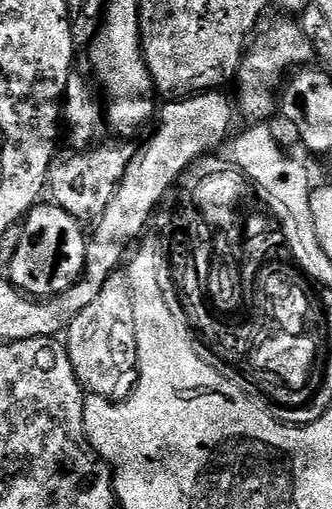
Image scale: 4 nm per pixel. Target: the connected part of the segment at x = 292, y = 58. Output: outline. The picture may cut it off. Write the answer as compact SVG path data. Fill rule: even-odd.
M287 19L287 20L291 20L291 21L279 21L279 22L277 22L276 25L273 26L272 29L269 30L268 33L265 34L264 37L261 38L260 41L256 43L256 45L254 42L254 44L252 44L250 46L250 48L248 48L246 50L243 62L241 62L239 64L239 71L235 75L233 85L234 85L234 88L235 87L239 88L239 101L238 101L238 97L237 97L238 112L240 114L242 114L242 116L244 113L244 115L247 116L249 119L248 122L251 122L251 123L270 122L272 120L270 117L273 116L274 113L276 116L276 113L277 113L277 94L280 92L281 86L284 84L285 78L288 76L287 69L291 69L290 71L295 71L295 70L298 70L300 67L310 66L312 64L312 62L314 62L316 60L315 49L313 48L313 46L311 46L311 40L309 40L309 38L306 37L305 34L303 34L303 29L302 29L302 27L300 27L298 20L295 20L295 19Z

